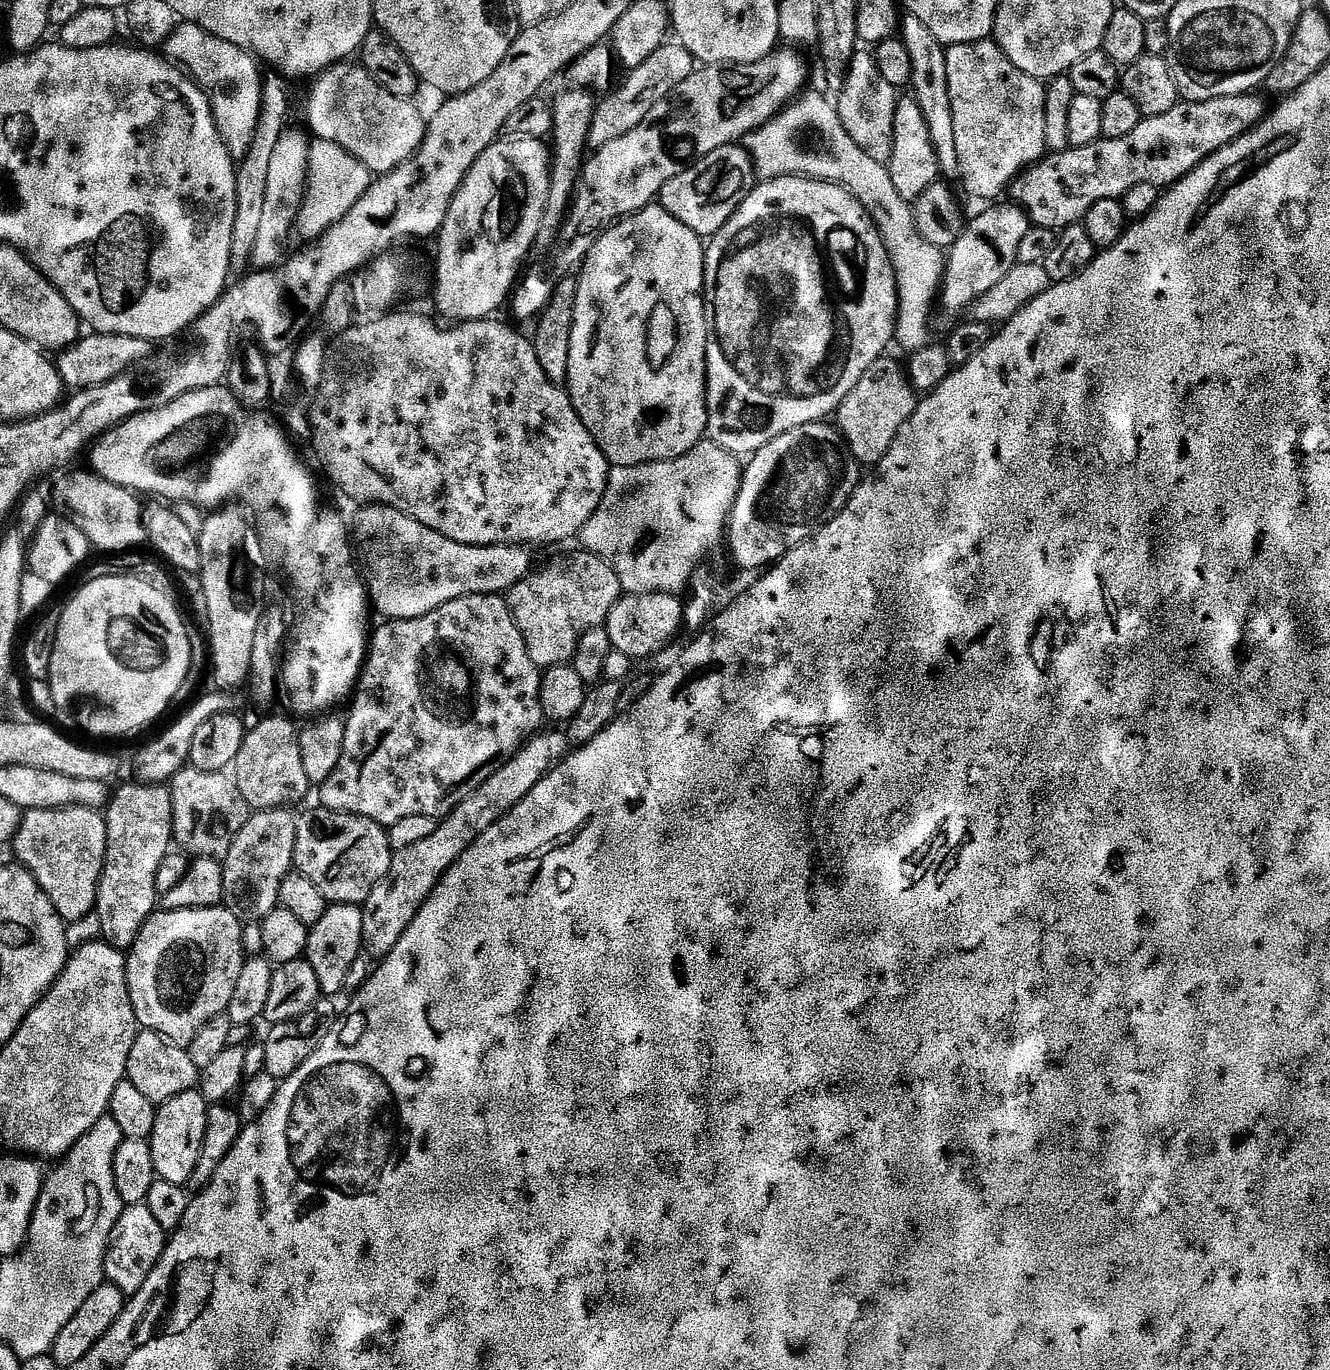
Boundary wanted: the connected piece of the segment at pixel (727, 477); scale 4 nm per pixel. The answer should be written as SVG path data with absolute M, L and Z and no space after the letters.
M707 438L701 440L698 446L694 446L694 450L690 450L686 454L682 454L673 460L663 460L662 462L654 462L653 464L639 464L638 466L626 466L625 468L612 468L608 473L608 485L606 486L606 494L602 498L602 502L598 506L598 510L594 510L594 514L590 518L590 522L586 522L582 533L583 547L587 551L592 552L595 556L600 556L611 566L614 574L618 574L618 582L621 589L625 593L633 596L641 596L647 592L671 592L680 594L689 587L689 581L692 579L695 570L705 559L704 554L708 550L708 546L712 540L716 540L720 535L725 535L726 525L730 520L732 504L736 500L737 482L742 474L741 461L732 453L722 450L722 446L718 446L714 441Z

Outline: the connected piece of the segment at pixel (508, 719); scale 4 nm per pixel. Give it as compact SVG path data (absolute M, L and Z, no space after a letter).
M500 594L463 596L454 602L446 602L446 606L442 606L422 618L389 619L381 624L381 628L373 636L371 633L364 670L360 673L358 687L354 692L356 705L352 708L352 714L346 718L346 742L342 746L342 758L338 758L338 766L334 770L334 774L330 774L330 778L326 778L326 782L319 785L318 788L320 800L324 803L321 805L329 812L349 812L352 816L370 818L385 826L402 822L402 818L449 816L456 809L457 801L461 799L465 790L485 784L504 763L516 757L516 753L524 747L529 738L541 731L542 725L545 723L540 701L541 669L537 668L530 658L528 647L518 630L508 601Z

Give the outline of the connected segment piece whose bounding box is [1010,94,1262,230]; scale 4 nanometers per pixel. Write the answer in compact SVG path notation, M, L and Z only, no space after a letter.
M1253 95L1247 96L1227 96L1226 98L1214 98L1206 102L1181 102L1174 106L1174 110L1166 110L1166 114L1158 114L1157 116L1146 116L1141 119L1138 126L1134 126L1134 130L1130 130L1130 134L1126 134L1126 138L1103 138L1096 140L1090 146L1082 146L1081 148L1068 147L1064 151L1053 151L1051 154L1045 155L1043 159L1032 165L1031 168L1024 169L1010 185L1011 203L1015 207L1023 209L1025 215L1033 225L1036 224L1040 228L1056 228L1055 230L1063 230L1070 224L1079 224L1083 221L1084 216L1090 210L1090 206L1094 206L1094 202L1102 202L1103 200L1120 200L1130 190L1130 186L1138 186L1139 184L1153 184L1161 190L1167 189L1169 186L1176 184L1186 174L1190 174L1201 164L1208 156L1212 156L1218 150L1222 150L1226 145L1233 144L1237 138L1243 136L1245 132L1251 132L1262 119L1262 111L1260 112L1259 104L1254 100Z

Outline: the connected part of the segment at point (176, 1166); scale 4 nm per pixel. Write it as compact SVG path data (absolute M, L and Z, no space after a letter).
M200 1090L183 1092L157 1107L150 1143L159 1179L187 1185L188 1179L194 1174L194 1166L198 1166L198 1158L202 1154L209 1107L209 1101Z

